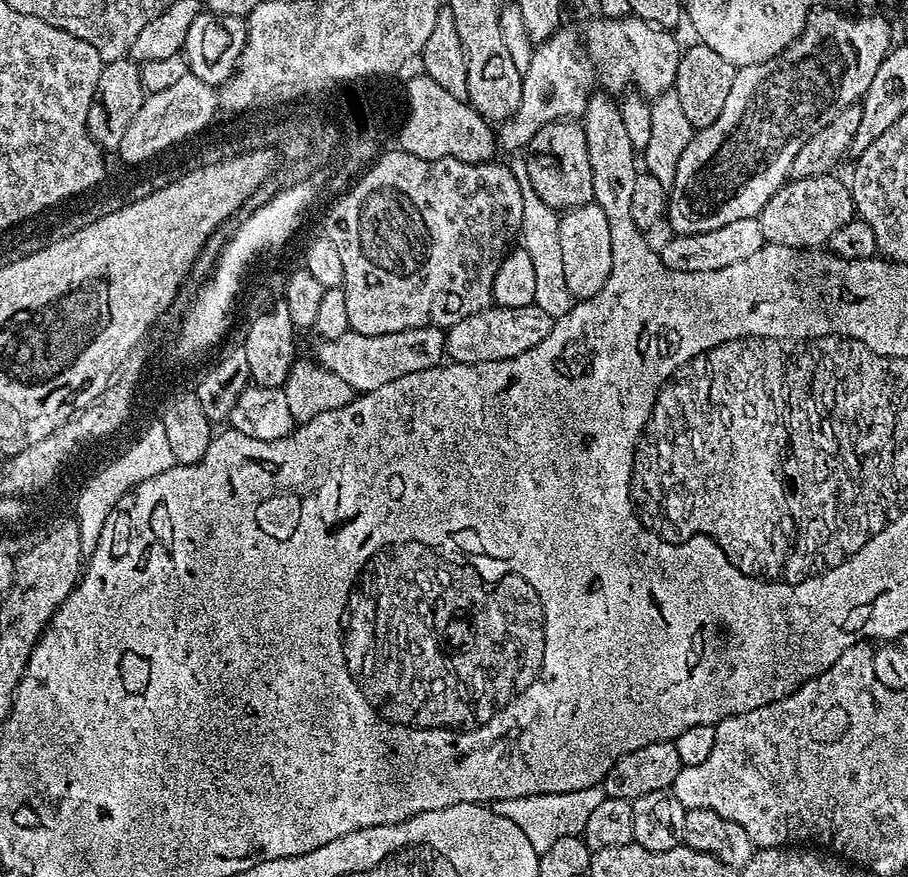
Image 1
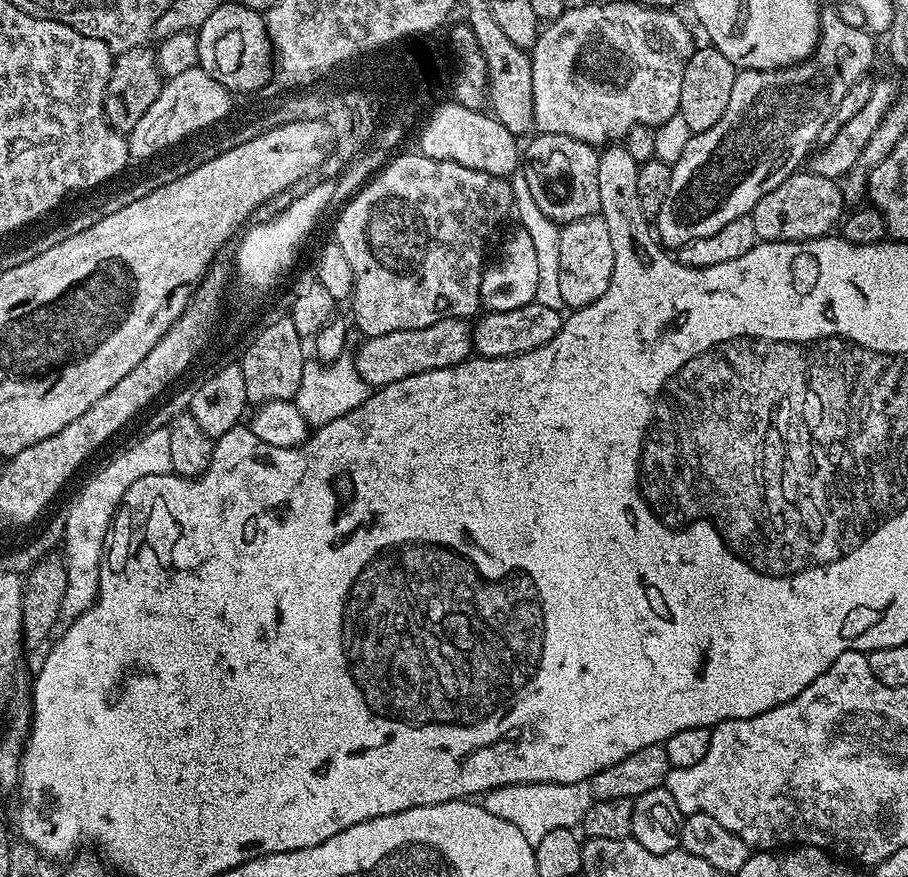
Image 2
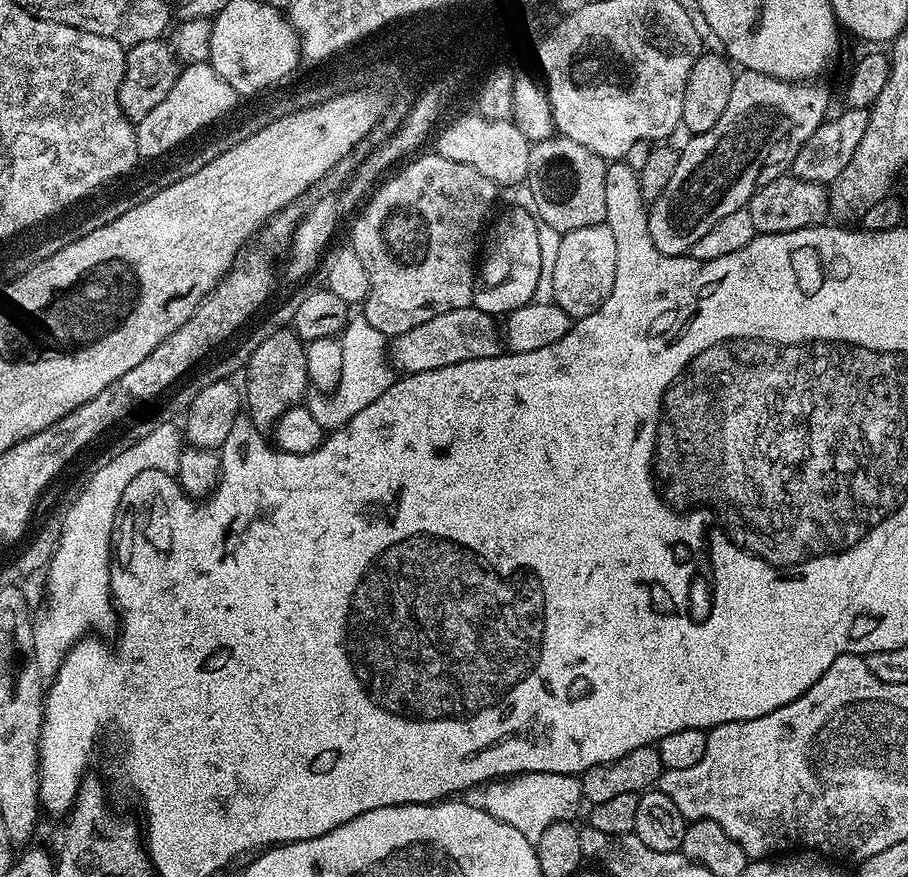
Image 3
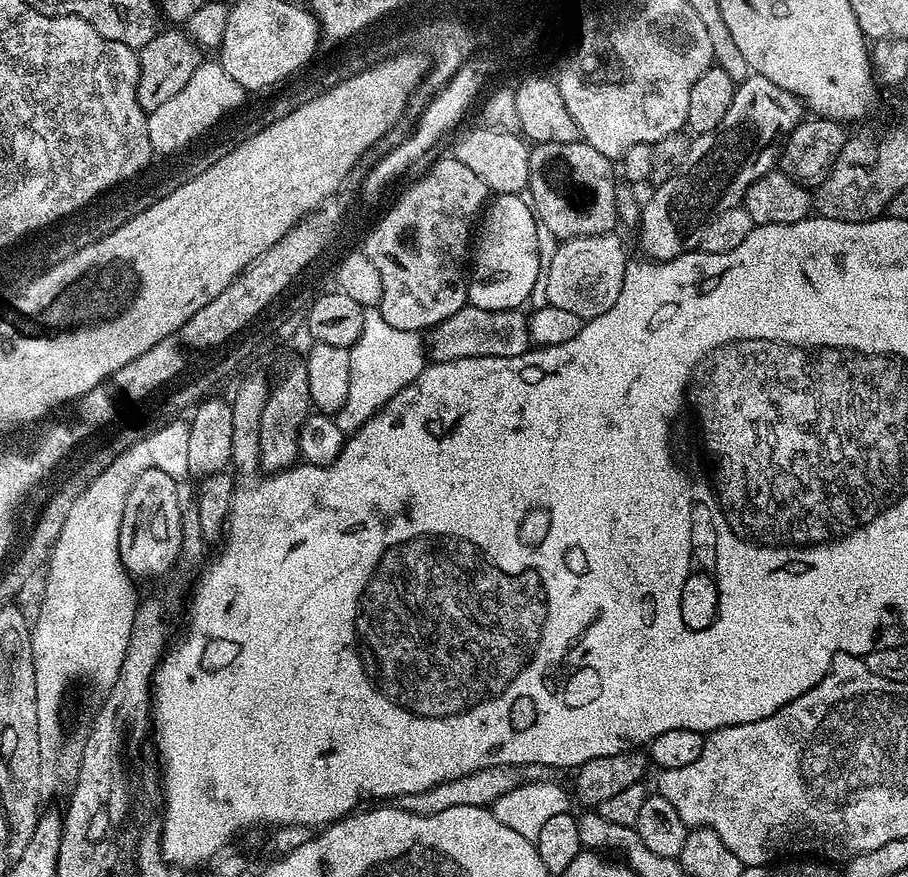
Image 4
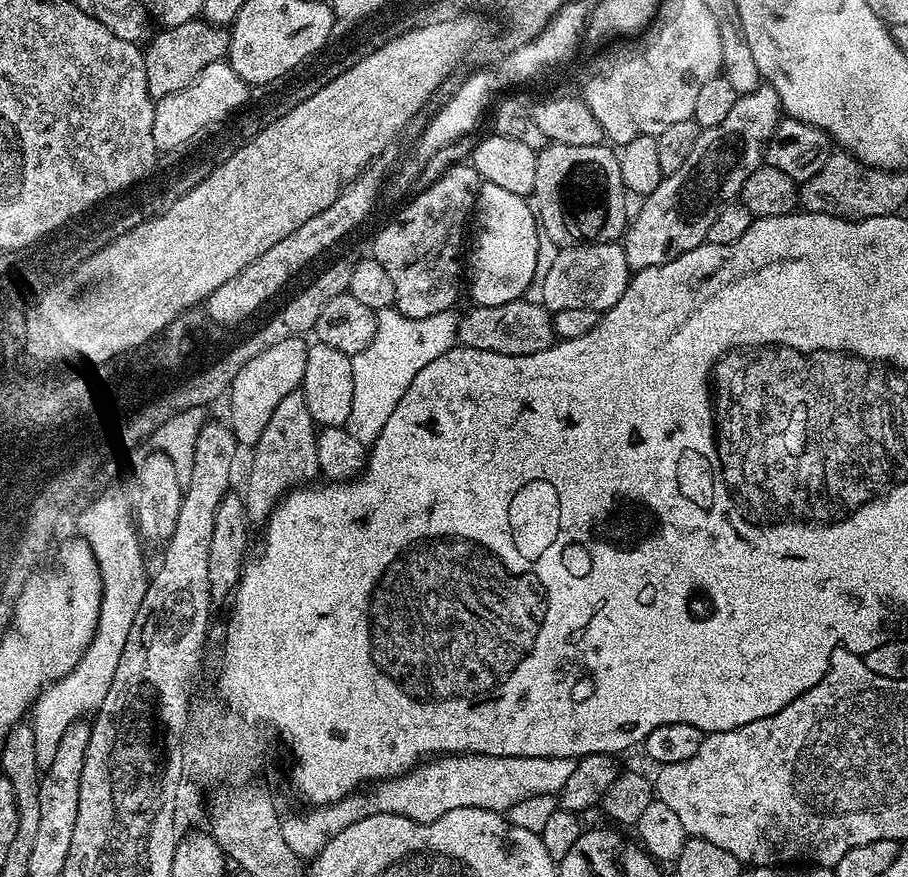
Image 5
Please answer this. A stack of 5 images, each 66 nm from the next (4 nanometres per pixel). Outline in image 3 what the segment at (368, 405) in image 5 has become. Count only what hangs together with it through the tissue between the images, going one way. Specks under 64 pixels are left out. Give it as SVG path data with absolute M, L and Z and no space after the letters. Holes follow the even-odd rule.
M356 310L349 315L348 324L339 337L339 342L342 346L342 378L335 391L327 393L312 390L306 397L306 407L310 410L310 414L314 414L314 420L325 430L346 426L346 422L350 422L354 414L366 410L366 406L370 406L374 398L386 394L394 379L389 341L381 332L374 330L370 322L366 322L363 311Z

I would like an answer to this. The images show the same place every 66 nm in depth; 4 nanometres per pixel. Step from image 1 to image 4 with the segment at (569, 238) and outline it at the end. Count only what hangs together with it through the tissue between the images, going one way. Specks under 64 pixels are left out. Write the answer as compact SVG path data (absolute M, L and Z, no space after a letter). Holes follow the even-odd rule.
M610 231L561 240L555 245L557 248L546 260L549 264L546 279L546 298L549 304L558 306L558 310L567 310L569 314L578 314L581 321L586 321L594 319L598 314L606 314L606 310L618 302L630 255L616 235L615 231Z

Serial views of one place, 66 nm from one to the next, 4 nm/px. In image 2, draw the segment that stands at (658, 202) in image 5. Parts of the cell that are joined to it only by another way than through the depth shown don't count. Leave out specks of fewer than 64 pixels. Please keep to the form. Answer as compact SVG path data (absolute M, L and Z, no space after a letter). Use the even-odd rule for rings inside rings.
M825 7L820 14L820 38L816 42L816 48L812 51L812 55L807 60L802 60L799 64L791 64L788 68L777 68L766 72L757 68L745 68L737 71L734 78L734 91L730 93L730 103L726 105L726 114L722 114L722 118L718 118L717 124L710 126L710 130L692 134L681 157L672 164L670 190L666 193L666 202L662 202L662 210L658 210L658 214L654 218L655 235L665 249L675 250L681 248L686 242L694 242L694 238L707 238L710 234L722 230L722 226L734 222L734 218L749 215L764 192L774 190L776 186L782 185L786 177L796 172L805 163L806 157L813 151L817 141L821 139L826 122L838 110L842 98L846 98L850 86L854 86L859 80L865 79L869 75L867 72L871 70L872 63L876 60L876 44L872 41L875 40L873 33L863 27L860 28L847 24L834 9Z

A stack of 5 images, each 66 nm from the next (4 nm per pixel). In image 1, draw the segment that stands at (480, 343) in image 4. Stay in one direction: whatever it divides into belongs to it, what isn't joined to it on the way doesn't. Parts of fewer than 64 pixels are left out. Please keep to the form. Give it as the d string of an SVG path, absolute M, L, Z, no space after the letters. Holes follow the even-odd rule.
M411 328L398 330L394 334L367 336L349 330L333 340L320 340L317 345L314 356L318 363L326 370L338 374L338 378L349 384L353 393L359 394L378 390L378 386L386 386L386 382L394 382L394 378L403 378L406 374L418 374L418 370L437 367L446 356L446 332L442 328Z

